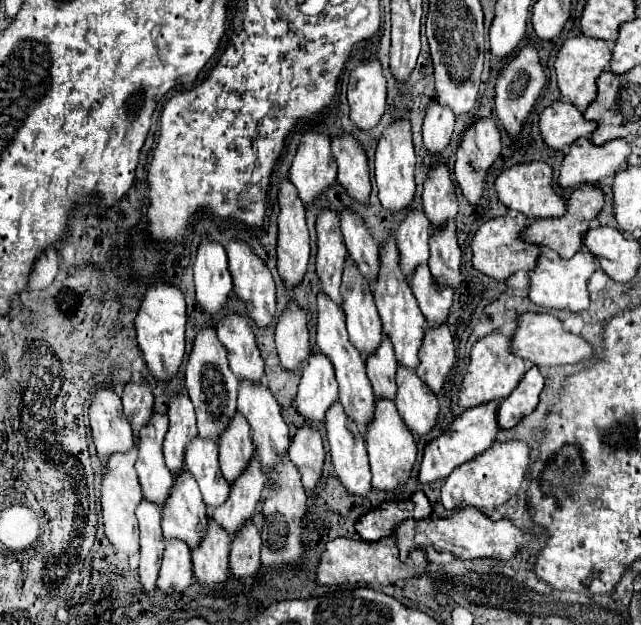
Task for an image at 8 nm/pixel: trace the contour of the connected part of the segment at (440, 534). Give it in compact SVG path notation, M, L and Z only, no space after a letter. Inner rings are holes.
M459 507L453 511L453 515L443 517L443 519L437 519L437 517L405 519L393 529L393 535L395 535L395 543L401 551L403 561L407 559L409 549L417 549L417 547L433 547L435 551L447 551L447 553L453 553L455 557L461 557L461 559L499 557L499 559L507 561L507 559L515 557L519 547L523 547L535 539L535 535L517 529L507 519L491 521L475 507Z

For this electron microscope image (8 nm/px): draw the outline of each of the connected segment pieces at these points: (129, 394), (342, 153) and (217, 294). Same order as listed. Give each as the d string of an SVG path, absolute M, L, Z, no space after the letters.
M129 381L123 389L121 401L123 401L123 411L137 437L139 429L149 421L149 417L153 413L153 393L151 393L147 381L141 381L141 383Z
M351 133L333 137L331 145L333 145L333 157L339 165L341 185L347 189L347 193L353 199L367 203L371 193L371 183L369 183L369 167L367 167L365 149Z
M205 235L199 243L193 271L199 307L209 315L221 311L225 307L227 295L233 289L231 275L227 269L225 247Z

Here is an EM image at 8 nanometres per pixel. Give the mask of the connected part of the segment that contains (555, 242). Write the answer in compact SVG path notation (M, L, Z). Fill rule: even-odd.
M581 185L579 189L575 189L569 199L567 199L567 213L555 219L543 219L543 221L531 221L521 233L523 233L523 241L533 243L537 247L549 247L553 251L557 251L563 259L573 257L581 245L583 245L583 233L589 229L589 221L595 219L599 215L603 207L603 193L601 189L597 189L595 185Z

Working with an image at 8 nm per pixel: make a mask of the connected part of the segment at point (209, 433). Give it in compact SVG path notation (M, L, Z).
M205 327L197 331L191 355L185 365L185 387L197 411L197 429L201 437L211 437L217 441L219 433L227 427L227 421L235 415L237 407L237 387L239 379L231 373L227 363L227 349L217 339L215 327Z

